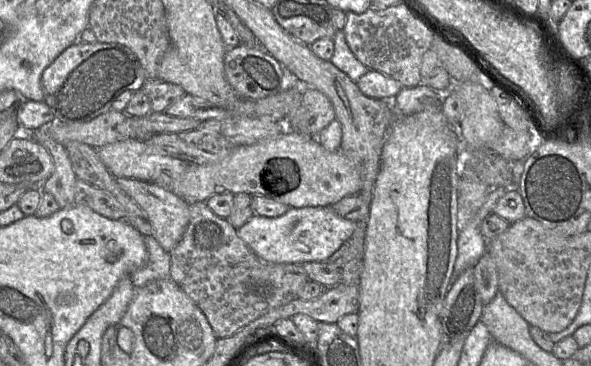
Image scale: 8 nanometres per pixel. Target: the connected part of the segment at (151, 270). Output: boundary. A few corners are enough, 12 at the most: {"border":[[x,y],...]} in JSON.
{"border":[[143,236],[147,263],[131,274],[135,288],[170,278],[171,259],[153,236]]}

